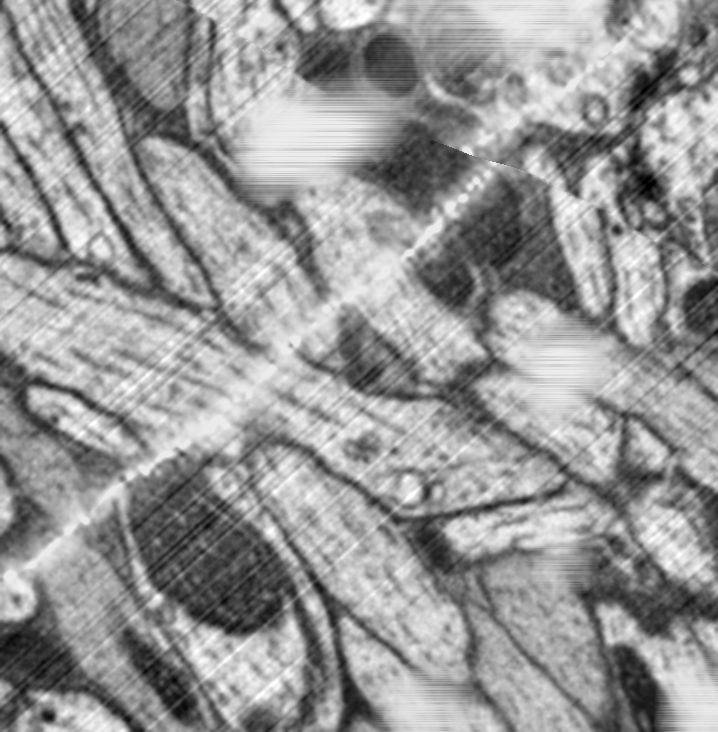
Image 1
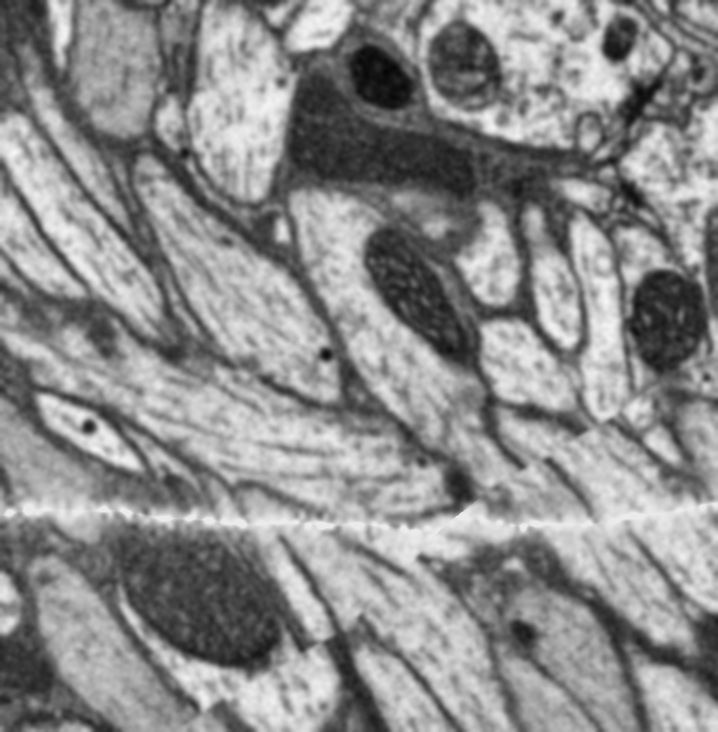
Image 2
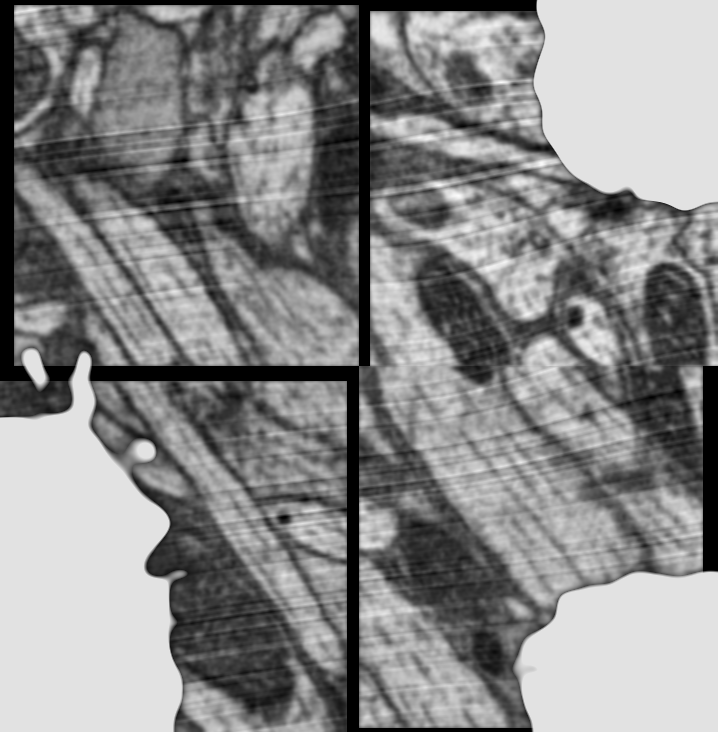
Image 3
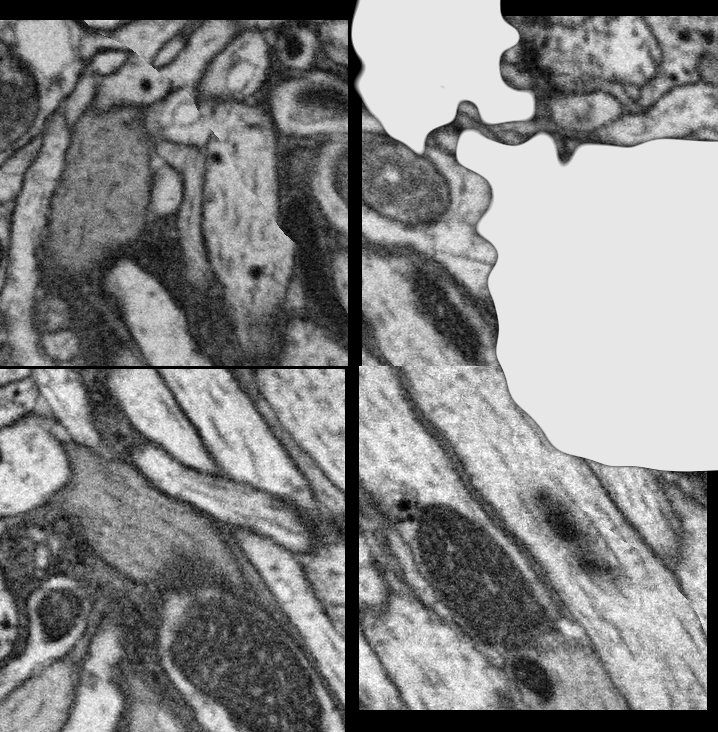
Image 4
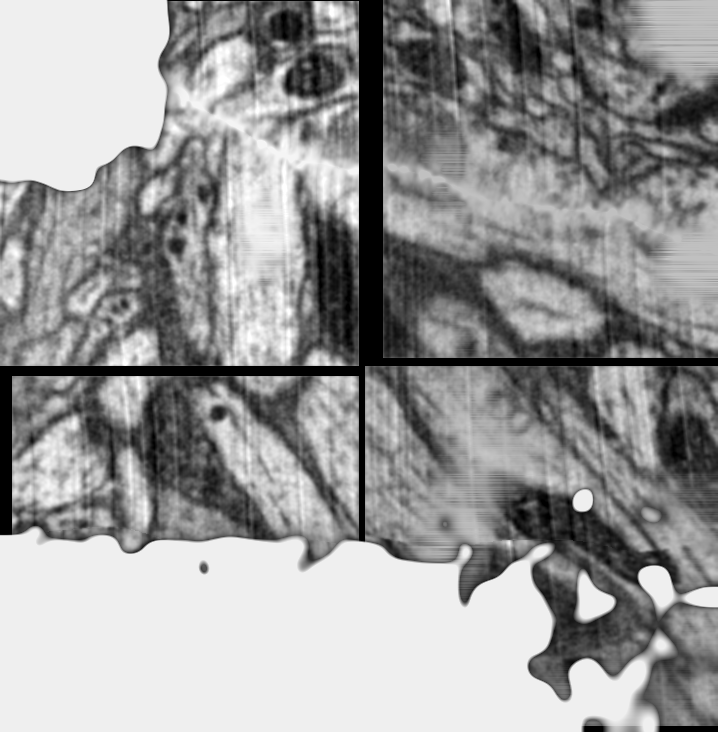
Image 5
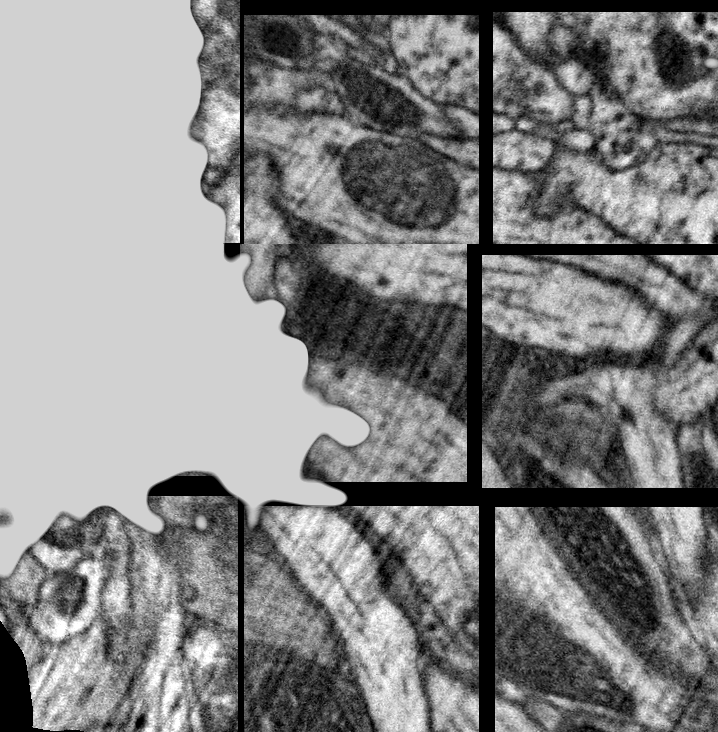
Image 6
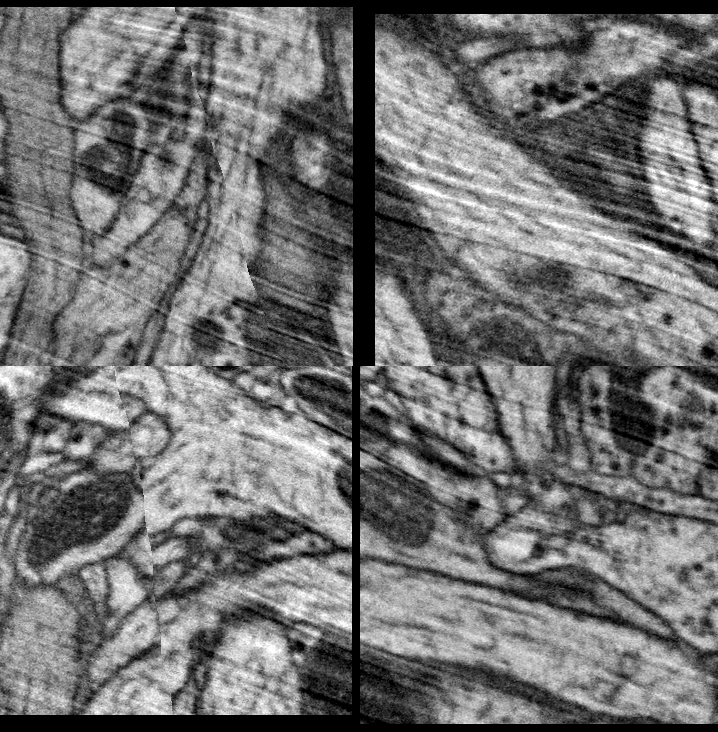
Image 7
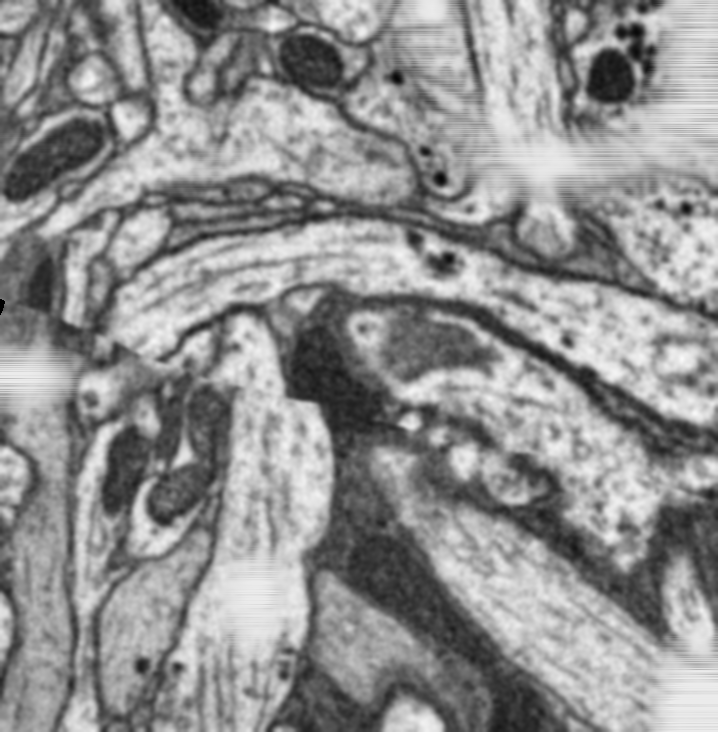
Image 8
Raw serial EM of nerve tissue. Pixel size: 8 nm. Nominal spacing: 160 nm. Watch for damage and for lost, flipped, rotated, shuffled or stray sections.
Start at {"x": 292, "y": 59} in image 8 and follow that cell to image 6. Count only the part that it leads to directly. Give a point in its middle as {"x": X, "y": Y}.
{"x": 388, "y": 103}

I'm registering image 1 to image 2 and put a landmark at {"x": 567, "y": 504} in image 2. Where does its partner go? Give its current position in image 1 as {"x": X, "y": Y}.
{"x": 583, "y": 510}

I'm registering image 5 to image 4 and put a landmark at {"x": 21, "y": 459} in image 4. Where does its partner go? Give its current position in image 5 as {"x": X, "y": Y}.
{"x": 43, "y": 476}

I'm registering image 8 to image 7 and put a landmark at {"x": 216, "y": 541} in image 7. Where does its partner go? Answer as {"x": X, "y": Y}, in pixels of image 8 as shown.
{"x": 206, "y": 216}

